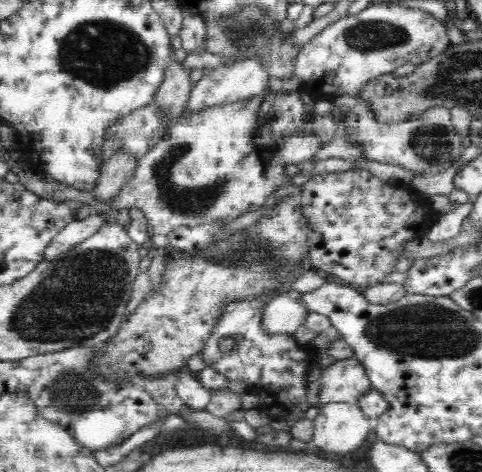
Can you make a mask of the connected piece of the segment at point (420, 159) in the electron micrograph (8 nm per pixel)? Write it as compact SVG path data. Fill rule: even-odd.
M342 94L332 97L330 102L336 108L333 113L329 112L336 125L335 138L345 138L352 146L360 148L363 156L369 160L399 164L415 174L423 171L426 175L433 175L450 168L463 152L462 133L452 124L448 108L432 108L414 120L386 125L374 119L368 105L358 97Z

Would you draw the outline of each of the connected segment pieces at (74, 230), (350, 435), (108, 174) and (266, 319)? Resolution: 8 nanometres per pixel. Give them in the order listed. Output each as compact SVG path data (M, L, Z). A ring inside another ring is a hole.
M92 213L85 219L74 218L70 224L67 224L46 247L42 260L51 261L55 256L68 252L77 244L82 244L84 240L90 238L96 231L96 228L105 220L99 214Z
M334 402L320 406L314 418L313 450L350 454L366 442L373 420L356 402Z
M123 150L108 156L101 168L100 182L92 192L97 201L104 203L112 199L122 186L134 178L138 159L137 156Z
M287 291L285 294L274 297L268 304L261 305L260 331L262 333L270 337L283 334L294 335L298 326L304 322L307 312L304 307L300 307L296 296L298 296L296 291Z

